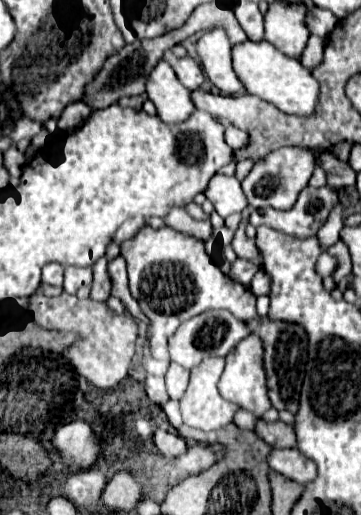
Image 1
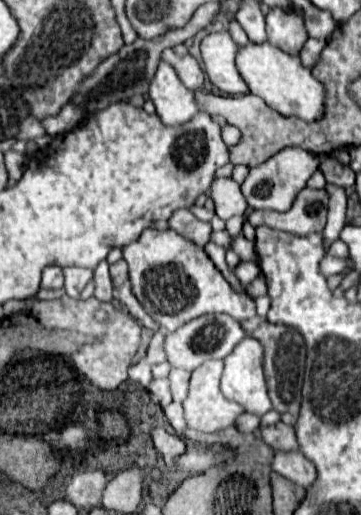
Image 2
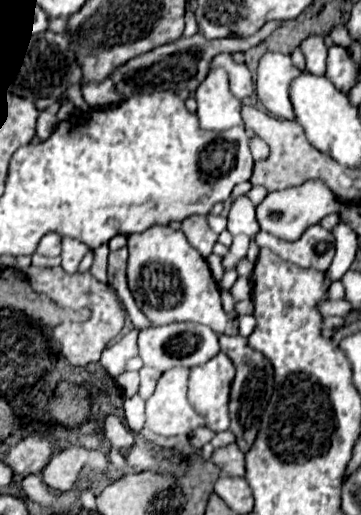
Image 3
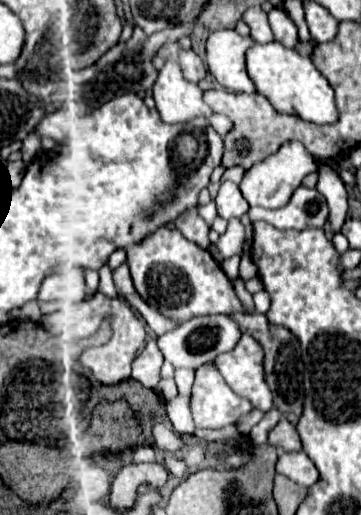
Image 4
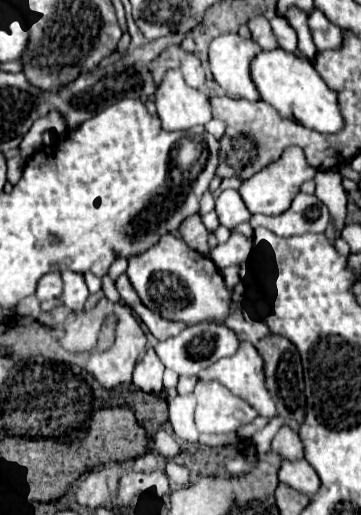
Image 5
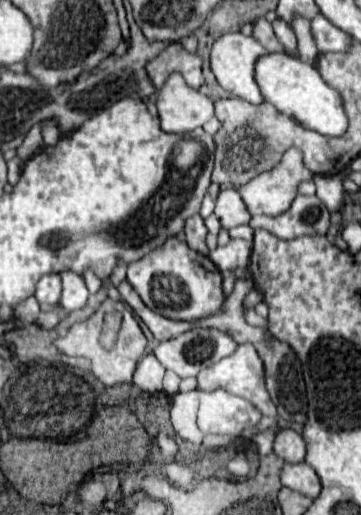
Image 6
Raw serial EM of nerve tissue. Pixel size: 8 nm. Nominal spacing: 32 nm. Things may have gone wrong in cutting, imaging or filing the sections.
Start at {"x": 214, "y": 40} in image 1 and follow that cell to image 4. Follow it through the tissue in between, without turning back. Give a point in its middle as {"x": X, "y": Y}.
{"x": 226, "y": 51}

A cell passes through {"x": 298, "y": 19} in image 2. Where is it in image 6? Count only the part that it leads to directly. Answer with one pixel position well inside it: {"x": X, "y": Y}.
{"x": 284, "y": 34}

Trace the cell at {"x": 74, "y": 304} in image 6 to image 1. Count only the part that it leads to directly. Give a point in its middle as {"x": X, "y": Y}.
{"x": 74, "y": 277}

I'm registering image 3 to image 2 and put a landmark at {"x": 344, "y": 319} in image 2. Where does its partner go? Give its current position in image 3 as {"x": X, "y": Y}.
{"x": 322, "y": 361}

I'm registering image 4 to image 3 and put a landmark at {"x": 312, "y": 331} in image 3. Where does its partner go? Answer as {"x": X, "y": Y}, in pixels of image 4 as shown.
{"x": 327, "y": 288}

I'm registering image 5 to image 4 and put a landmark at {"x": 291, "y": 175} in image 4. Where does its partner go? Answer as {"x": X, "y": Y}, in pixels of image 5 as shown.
{"x": 291, "y": 180}

